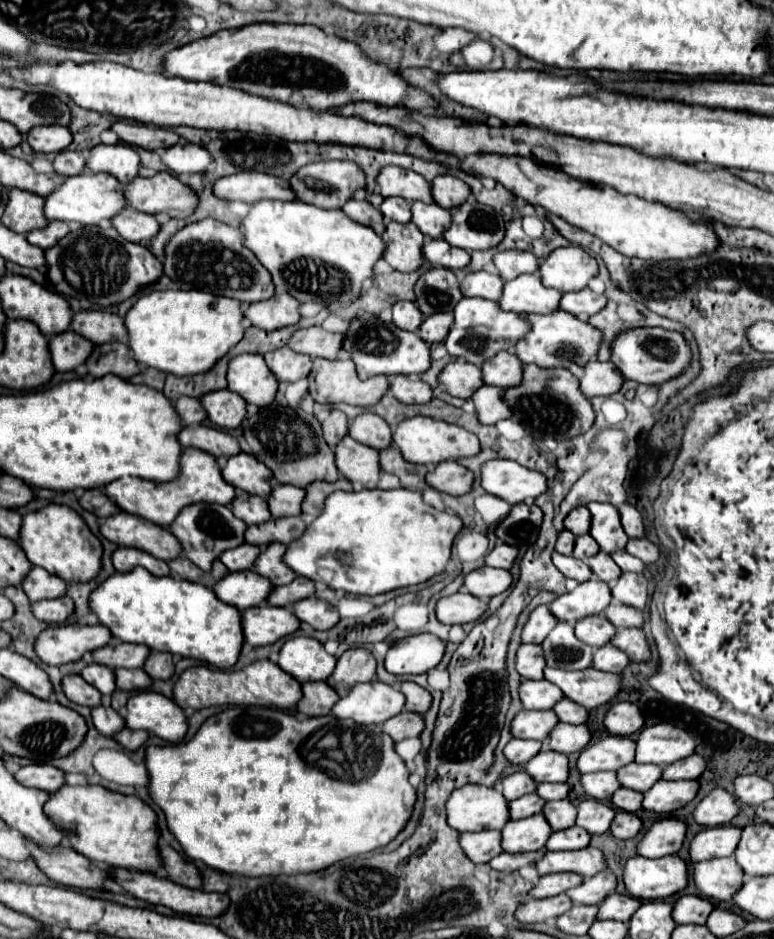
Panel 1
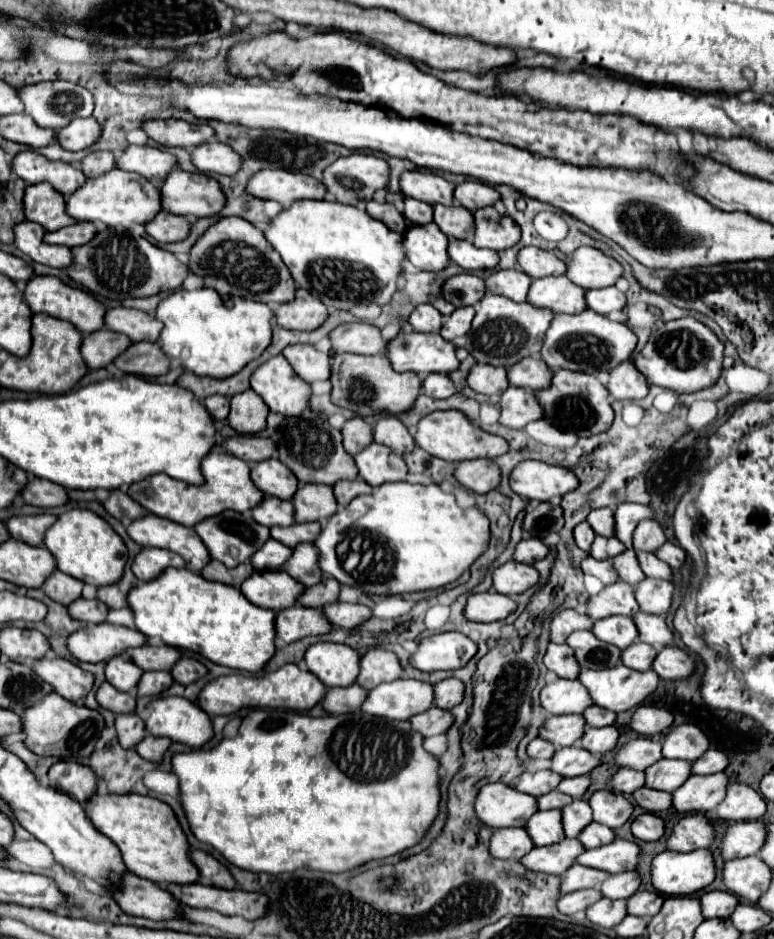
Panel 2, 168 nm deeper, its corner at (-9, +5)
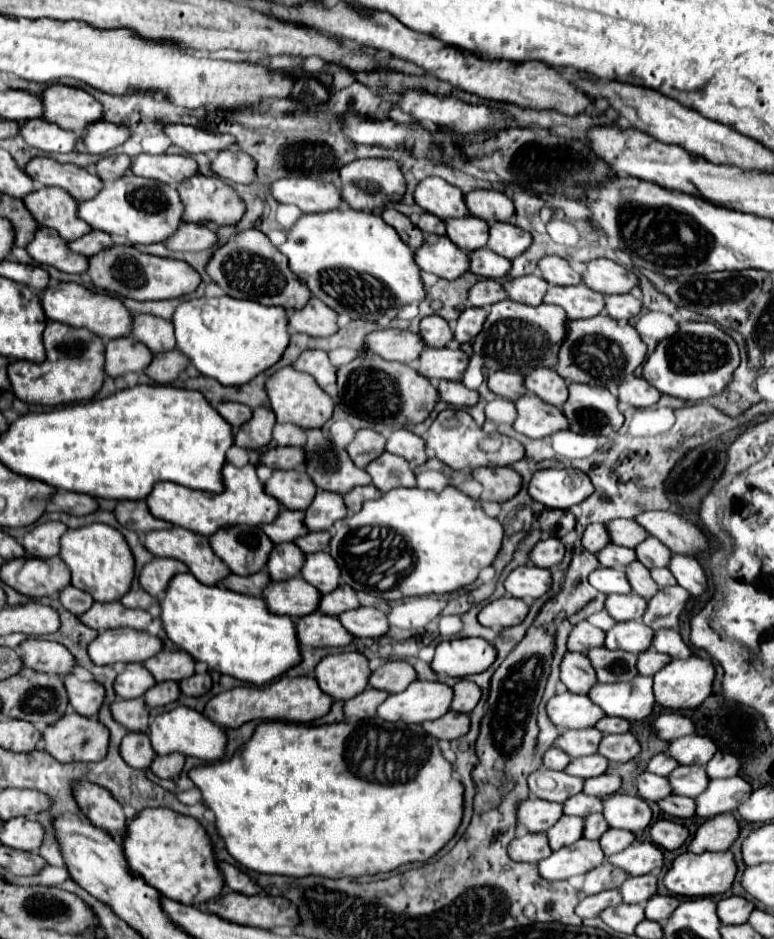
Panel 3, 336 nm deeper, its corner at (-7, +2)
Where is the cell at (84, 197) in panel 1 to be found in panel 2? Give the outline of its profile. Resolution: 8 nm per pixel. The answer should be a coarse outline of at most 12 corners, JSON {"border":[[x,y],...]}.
{"border":[[120,168],[66,198],[74,220],[130,228],[162,210],[160,190]]}

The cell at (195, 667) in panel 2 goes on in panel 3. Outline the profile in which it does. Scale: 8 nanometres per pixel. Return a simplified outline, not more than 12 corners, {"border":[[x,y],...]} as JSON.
{"border":[[208,673],[180,681],[186,697],[202,697],[212,687]]}

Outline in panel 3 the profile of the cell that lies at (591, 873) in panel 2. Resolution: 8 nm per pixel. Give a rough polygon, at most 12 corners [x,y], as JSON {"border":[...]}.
{"border":[[604,861],[584,881],[584,893],[618,889],[628,879],[622,869]]}

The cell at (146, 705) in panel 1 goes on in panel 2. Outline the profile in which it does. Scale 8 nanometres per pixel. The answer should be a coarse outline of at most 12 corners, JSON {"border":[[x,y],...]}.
{"border":[[186,698],[146,706],[148,734],[192,748],[212,738],[210,716]]}

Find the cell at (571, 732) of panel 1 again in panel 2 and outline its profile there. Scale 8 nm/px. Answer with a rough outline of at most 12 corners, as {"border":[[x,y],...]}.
{"border":[[586,726],[578,746],[600,756],[614,750],[618,730]]}

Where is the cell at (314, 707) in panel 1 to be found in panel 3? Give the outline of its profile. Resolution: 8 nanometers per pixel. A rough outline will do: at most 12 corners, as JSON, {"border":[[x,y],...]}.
{"border":[[368,687],[344,703],[348,721],[374,717],[388,693]]}

